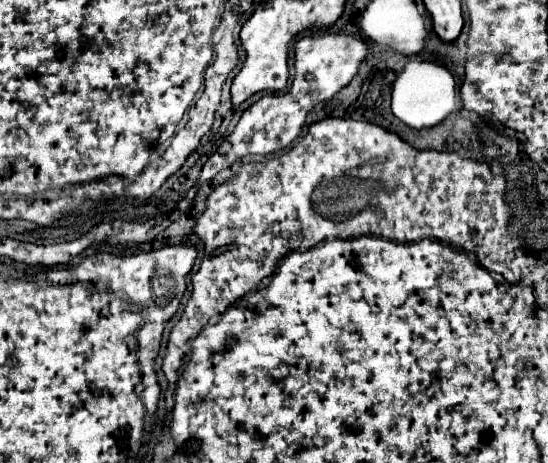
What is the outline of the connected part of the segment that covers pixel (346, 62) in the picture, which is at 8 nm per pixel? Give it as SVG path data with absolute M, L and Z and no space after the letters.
M315 34L299 38L295 44L295 78L291 82L291 88L279 96L263 96L255 104L251 104L245 114L241 114L241 120L229 134L227 142L223 142L217 152L211 154L205 162L199 182L203 184L211 180L219 170L229 168L235 160L247 154L271 154L287 148L299 136L299 128L305 124L309 110L317 102L329 100L343 86L347 86L357 74L359 64L365 56L367 44L353 34Z

